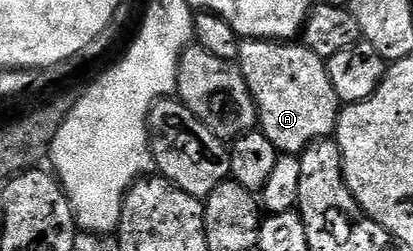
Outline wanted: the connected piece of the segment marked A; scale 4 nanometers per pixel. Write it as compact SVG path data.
M243 39L239 43L237 64L259 112L258 128L280 154L302 154L315 141L330 138L334 134L341 103L337 99L337 91L333 91L333 83L329 83L326 60L309 51L306 45L270 39Z

